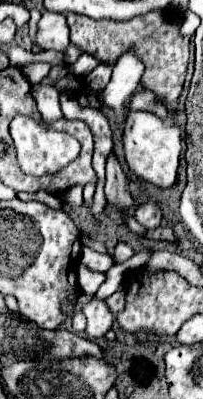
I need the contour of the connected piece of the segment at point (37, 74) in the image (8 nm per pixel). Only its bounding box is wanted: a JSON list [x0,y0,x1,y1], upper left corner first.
[28,63,50,83]

